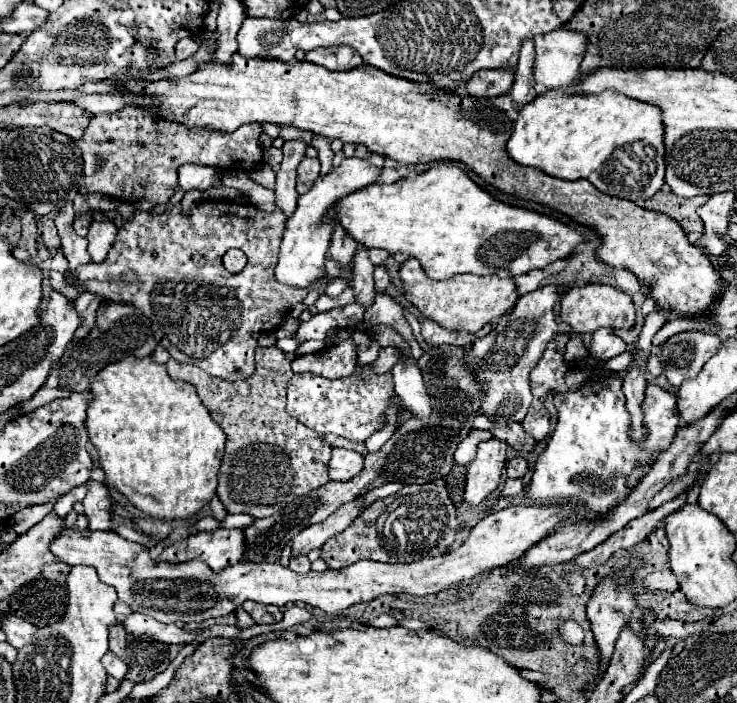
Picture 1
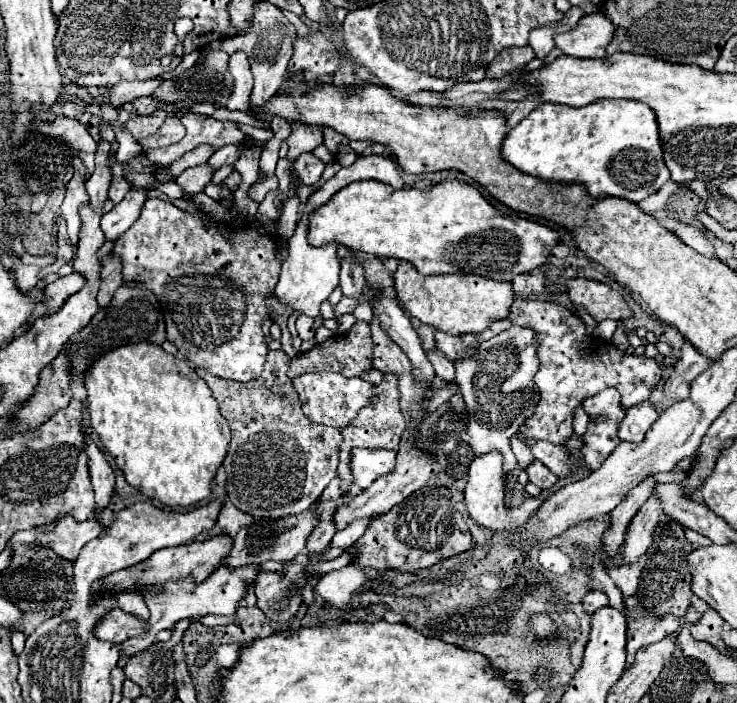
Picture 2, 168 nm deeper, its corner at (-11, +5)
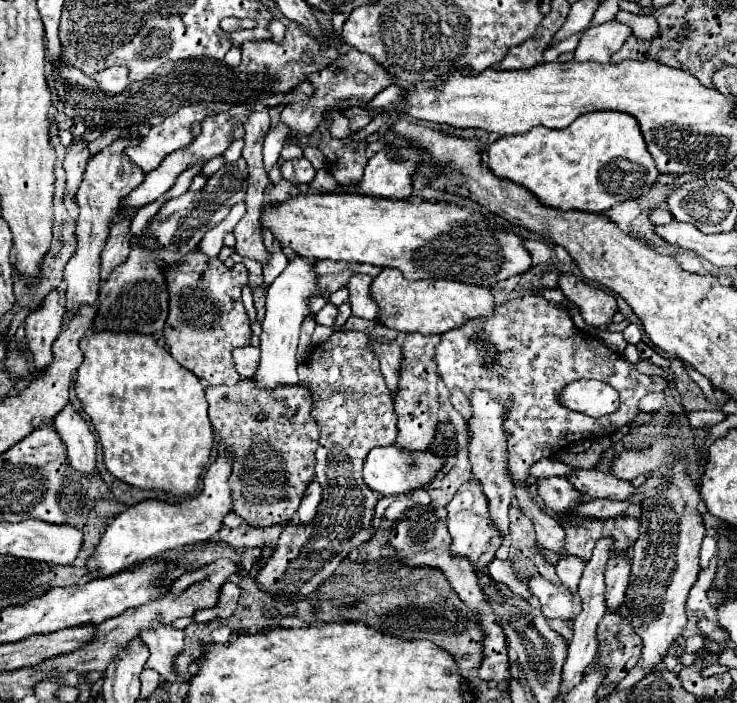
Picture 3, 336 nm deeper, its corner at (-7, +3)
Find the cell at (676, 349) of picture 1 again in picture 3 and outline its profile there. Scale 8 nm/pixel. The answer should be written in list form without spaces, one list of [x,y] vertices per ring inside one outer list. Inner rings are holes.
[[[660,392],[647,394],[643,398],[643,402],[639,402],[639,406],[641,406],[641,412],[657,412],[657,410],[661,410],[665,406],[666,402],[667,395],[664,392]]]

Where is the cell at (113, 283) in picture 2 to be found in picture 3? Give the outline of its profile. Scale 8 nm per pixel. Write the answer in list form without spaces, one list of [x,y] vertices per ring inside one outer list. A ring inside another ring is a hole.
[[[113,226],[107,238],[107,244],[101,252],[101,282],[105,282],[111,272],[123,264],[131,252],[131,232],[129,226]]]

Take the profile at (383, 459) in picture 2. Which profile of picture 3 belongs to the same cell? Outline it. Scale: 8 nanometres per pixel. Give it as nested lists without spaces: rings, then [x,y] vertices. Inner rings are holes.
[[[383,446],[383,448],[373,448],[367,454],[363,462],[363,480],[373,492],[379,492],[381,496],[389,496],[389,494],[409,492],[429,484],[441,466],[443,466],[443,460],[429,452],[411,458],[411,456],[405,456],[397,446]]]

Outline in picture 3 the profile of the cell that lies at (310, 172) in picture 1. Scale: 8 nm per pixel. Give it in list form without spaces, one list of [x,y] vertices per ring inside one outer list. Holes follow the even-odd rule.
[[[295,158],[295,160],[283,162],[281,174],[285,180],[299,186],[299,184],[309,184],[315,178],[315,168],[307,158]]]

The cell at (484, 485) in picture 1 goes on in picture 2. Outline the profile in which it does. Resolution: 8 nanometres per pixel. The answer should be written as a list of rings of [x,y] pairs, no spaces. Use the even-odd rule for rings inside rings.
[[[491,452],[485,456],[479,456],[471,462],[469,472],[467,472],[467,486],[465,486],[465,506],[469,516],[473,518],[473,522],[481,528],[487,528],[491,532],[511,532],[511,528],[515,528],[515,524],[521,524],[523,520],[531,518],[542,500],[537,497],[530,497],[520,505],[517,509],[511,510],[505,508],[505,484],[503,484],[503,462],[501,462],[501,454],[499,452]]]

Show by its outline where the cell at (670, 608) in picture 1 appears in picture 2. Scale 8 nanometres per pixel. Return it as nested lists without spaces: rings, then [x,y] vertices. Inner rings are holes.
[[[635,596],[625,598],[625,608],[627,608],[627,612],[625,612],[625,618],[627,618],[627,668],[633,664],[633,658],[641,646],[659,642],[665,636],[669,636],[671,632],[675,632],[679,628],[679,624],[693,624],[701,616],[699,612],[689,608],[689,612],[683,620],[669,616],[669,614],[663,618],[655,618],[653,614],[649,614],[647,610],[643,610],[637,604]]]

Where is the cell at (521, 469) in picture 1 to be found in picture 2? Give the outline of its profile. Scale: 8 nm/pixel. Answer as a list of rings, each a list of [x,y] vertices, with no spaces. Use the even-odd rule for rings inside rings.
[[[535,460],[529,468],[527,468],[527,474],[529,474],[529,480],[533,482],[533,484],[537,484],[539,488],[543,488],[543,490],[551,490],[555,484],[557,484],[557,476],[551,472],[551,470],[547,470],[539,460]]]

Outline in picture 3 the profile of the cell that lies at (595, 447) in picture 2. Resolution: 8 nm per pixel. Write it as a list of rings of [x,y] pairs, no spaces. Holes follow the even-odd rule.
[[[579,380],[565,386],[561,394],[567,408],[591,414],[591,416],[603,416],[611,414],[619,406],[619,394],[599,380]]]

